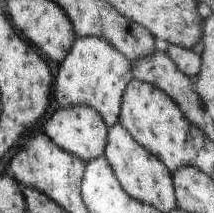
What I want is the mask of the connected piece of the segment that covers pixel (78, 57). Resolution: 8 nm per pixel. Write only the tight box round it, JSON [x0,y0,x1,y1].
[55,37,134,126]

